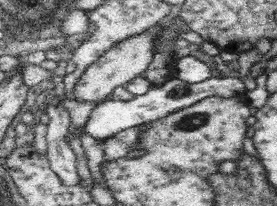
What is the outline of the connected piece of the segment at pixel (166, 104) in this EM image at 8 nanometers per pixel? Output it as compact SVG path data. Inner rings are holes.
M233 76L210 77L196 84L172 78L159 87L151 87L145 94L136 95L128 101L117 100L116 98L102 101L96 108L92 109L84 131L97 141L106 140L125 129L152 123L174 112L189 108L194 104L200 103L200 100L208 98L208 96L221 96L222 98L243 97L246 91L247 89L242 79Z

